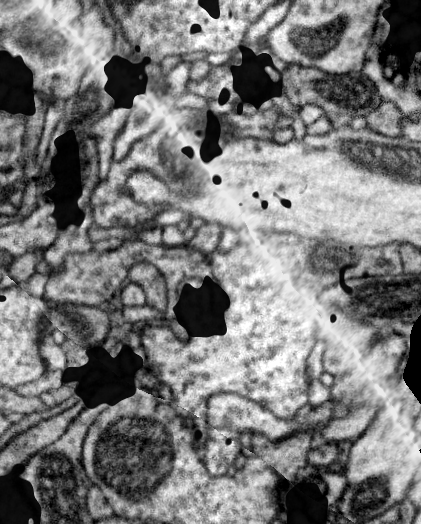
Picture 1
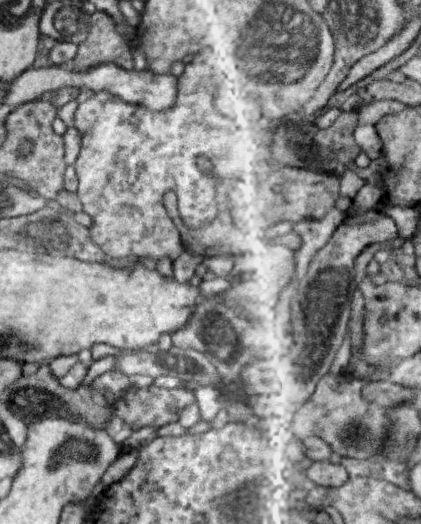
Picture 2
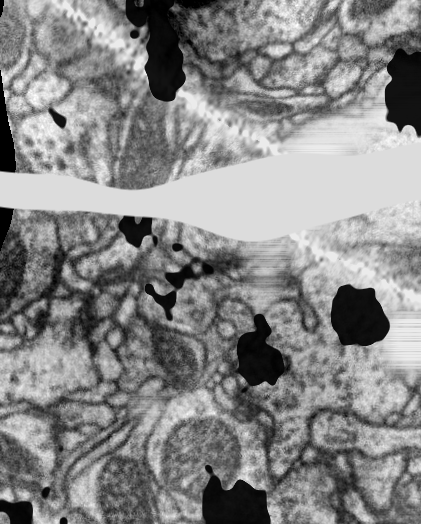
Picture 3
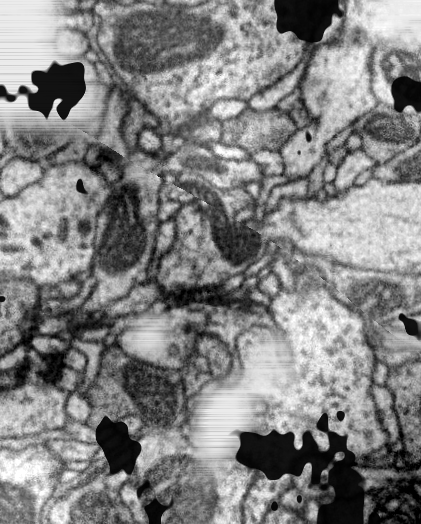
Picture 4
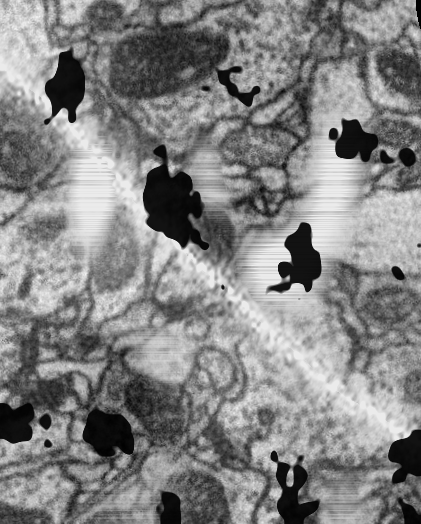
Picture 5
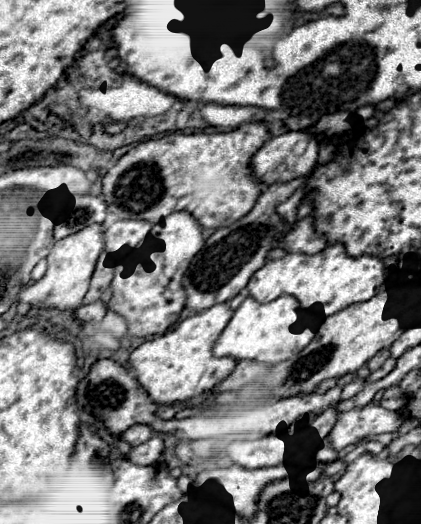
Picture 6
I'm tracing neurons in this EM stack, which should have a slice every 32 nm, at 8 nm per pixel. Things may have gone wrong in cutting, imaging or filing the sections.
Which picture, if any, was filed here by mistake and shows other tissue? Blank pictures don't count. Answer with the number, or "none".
6

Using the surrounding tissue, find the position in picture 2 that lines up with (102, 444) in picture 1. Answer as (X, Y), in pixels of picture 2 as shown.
(313, 55)

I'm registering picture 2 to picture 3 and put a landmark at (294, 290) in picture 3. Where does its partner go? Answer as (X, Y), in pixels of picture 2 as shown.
(186, 239)

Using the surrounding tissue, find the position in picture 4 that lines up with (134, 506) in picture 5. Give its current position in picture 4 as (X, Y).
(122, 488)

